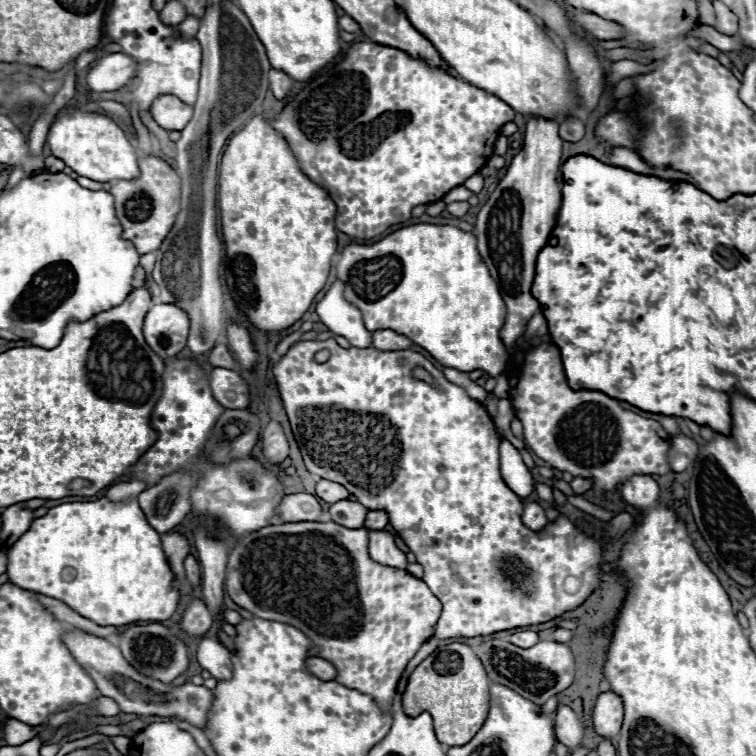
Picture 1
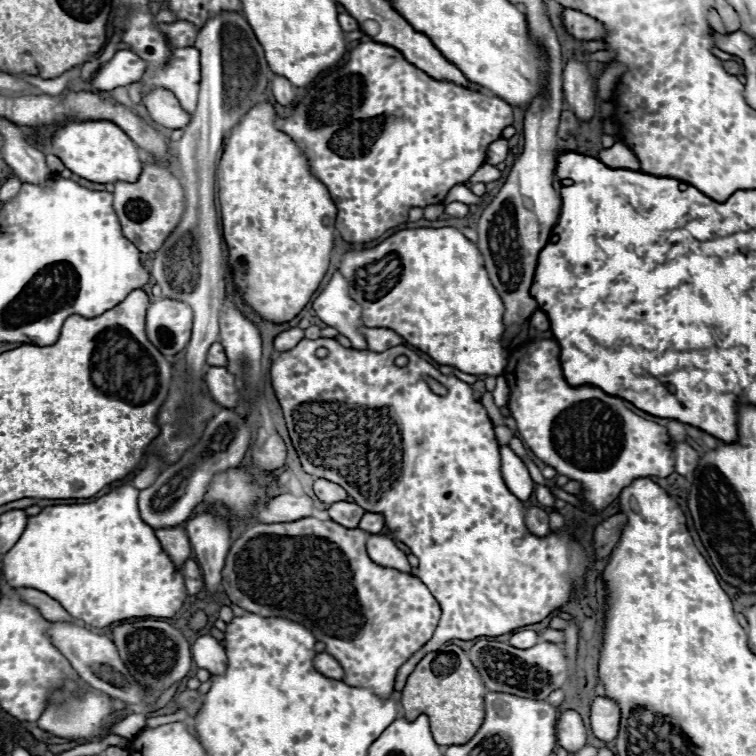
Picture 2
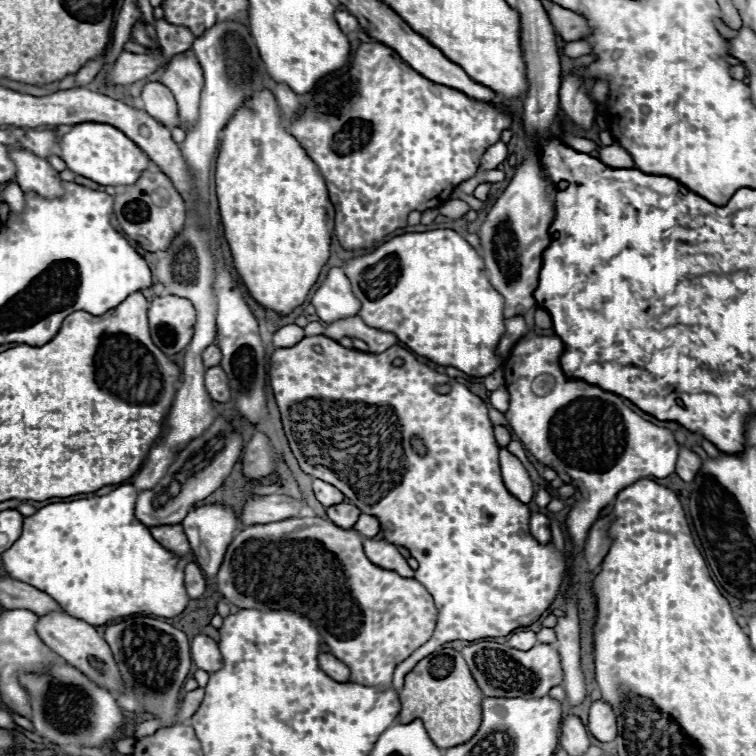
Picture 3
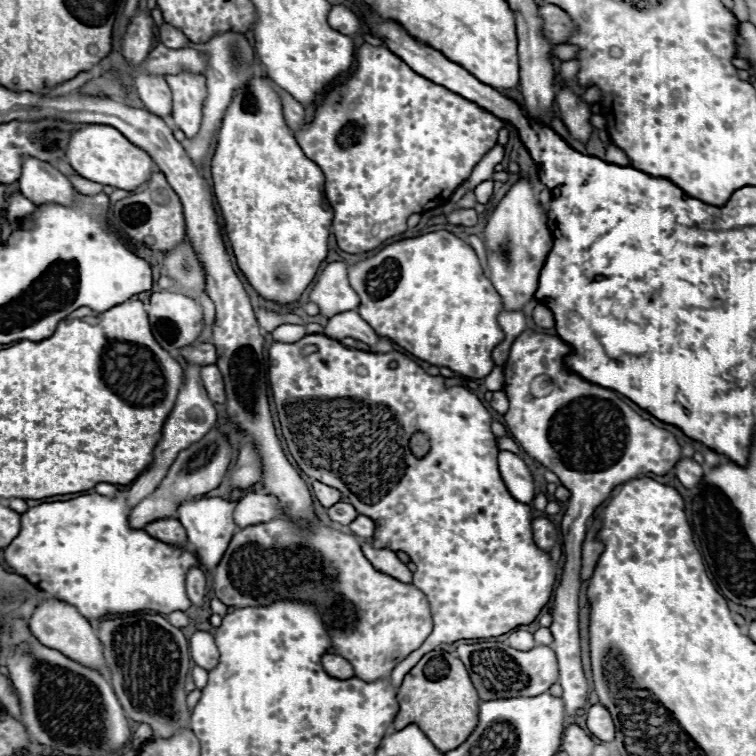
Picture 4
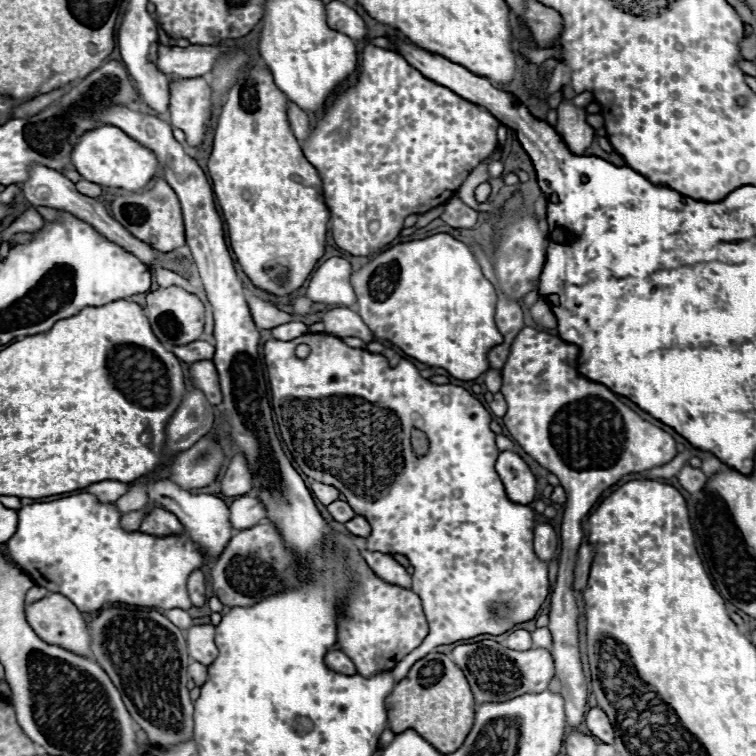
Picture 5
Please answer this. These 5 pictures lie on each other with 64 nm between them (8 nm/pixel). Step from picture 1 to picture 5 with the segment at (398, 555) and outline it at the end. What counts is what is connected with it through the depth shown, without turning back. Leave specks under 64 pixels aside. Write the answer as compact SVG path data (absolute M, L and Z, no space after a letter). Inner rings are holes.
M362 552L362 558L366 560L366 564L370 566L370 570L382 578L388 584L394 586L402 586L402 588L410 588L410 574L406 572L404 566L400 566L392 556L388 554L380 554L380 552Z

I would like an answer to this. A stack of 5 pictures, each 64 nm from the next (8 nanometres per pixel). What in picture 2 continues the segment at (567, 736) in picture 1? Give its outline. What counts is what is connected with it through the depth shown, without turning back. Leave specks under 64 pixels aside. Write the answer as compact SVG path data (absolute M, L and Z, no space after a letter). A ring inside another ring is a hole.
M574 710L562 712L558 718L558 724L556 724L556 730L558 730L558 734L556 734L558 744L562 748L566 748L570 754L574 754L586 746L586 728L584 728L578 712L574 712Z

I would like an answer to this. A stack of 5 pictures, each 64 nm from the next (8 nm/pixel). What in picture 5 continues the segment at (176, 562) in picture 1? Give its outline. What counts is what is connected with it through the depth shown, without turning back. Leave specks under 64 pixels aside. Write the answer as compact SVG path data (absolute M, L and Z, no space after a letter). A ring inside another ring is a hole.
M148 508L140 524L140 532L148 532L156 536L170 536L182 530L184 526L180 524L180 520L174 514L166 512L164 508Z

